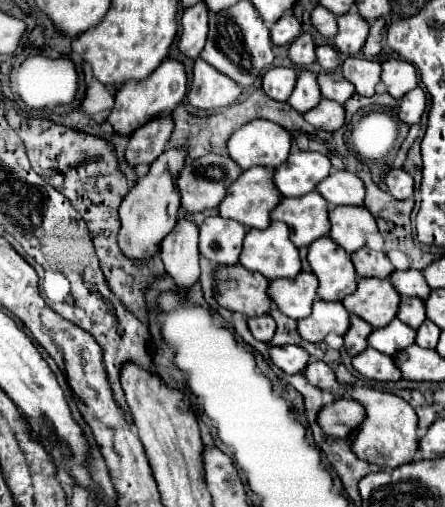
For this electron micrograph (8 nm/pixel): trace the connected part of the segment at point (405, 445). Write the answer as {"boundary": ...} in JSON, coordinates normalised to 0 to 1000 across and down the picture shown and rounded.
{"boundary":[[[724,712],[692,716],[683,740],[715,767],[742,767],[742,771],[751,771],[751,775],[760,775],[769,783],[787,783],[787,787],[804,791],[818,803],[822,822],[818,822],[818,830],[809,834],[804,850],[796,854],[796,862],[787,870],[787,882],[791,882],[796,897],[804,897],[804,905],[818,905],[827,913],[840,913],[840,917],[854,917],[854,921],[872,921],[872,925],[890,925],[890,921],[926,909],[930,893],[939,890],[935,886],[939,882],[939,858],[935,858],[939,822],[935,822],[935,815],[930,815],[930,807],[921,803],[917,791],[908,791],[894,779],[867,775],[867,771],[764,755],[755,748],[751,732]]]}

